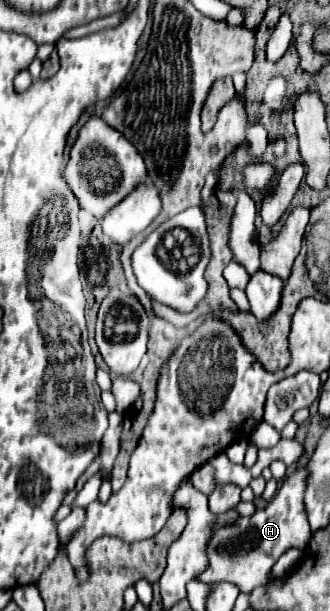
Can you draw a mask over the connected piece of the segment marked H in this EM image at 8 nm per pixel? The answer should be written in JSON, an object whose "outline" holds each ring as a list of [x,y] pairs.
{"outline":[[[304,468],[290,474],[282,482],[278,494],[270,500],[270,504],[256,510],[254,516],[238,518],[232,524],[214,526],[212,536],[206,542],[208,568],[202,574],[198,574],[198,580],[206,584],[232,582],[234,586],[238,586],[240,592],[248,592],[268,582],[272,564],[288,548],[298,548],[300,552],[304,552],[308,548],[308,538],[312,538],[306,512],[304,512],[304,502],[302,502],[306,476],[308,472]]]}

